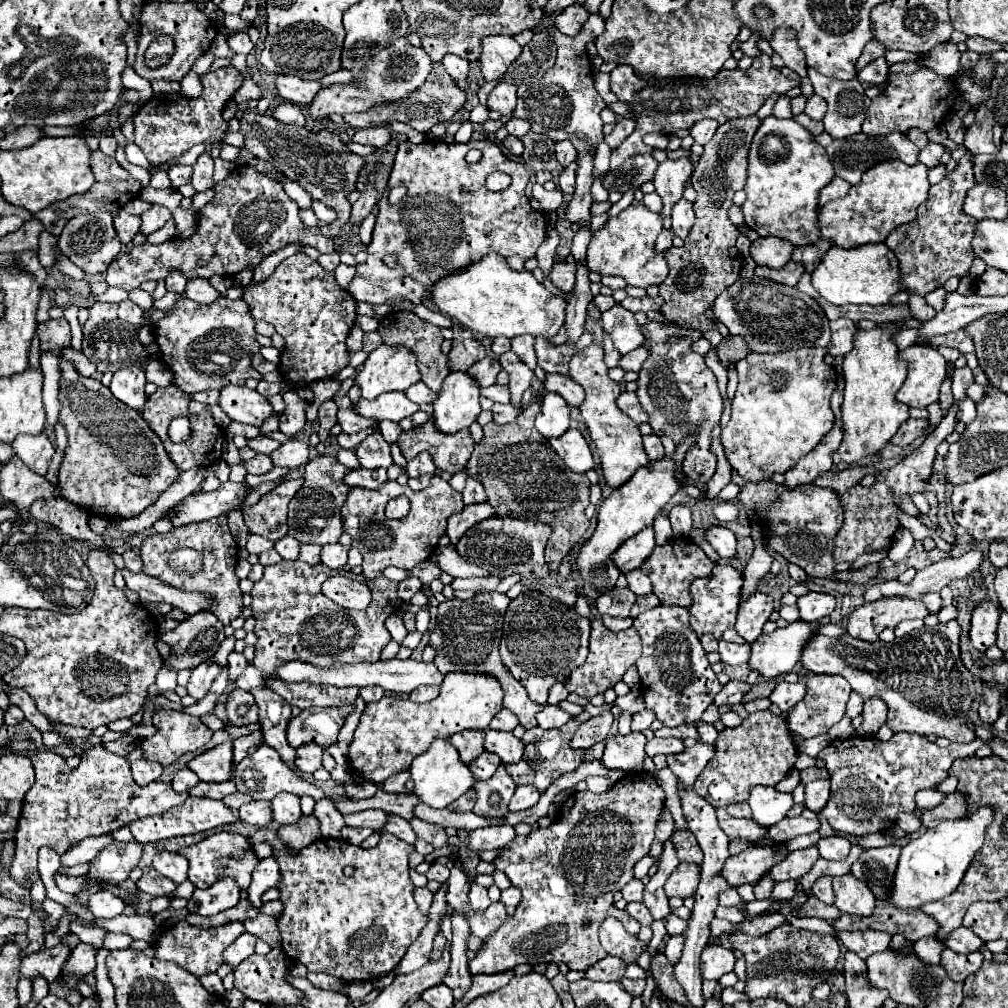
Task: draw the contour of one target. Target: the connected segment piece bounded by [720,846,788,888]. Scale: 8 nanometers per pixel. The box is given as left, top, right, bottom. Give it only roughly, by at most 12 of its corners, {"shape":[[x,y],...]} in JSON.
{"shape":[[752,846],[730,856],[720,876],[734,888],[754,884],[786,850]]}

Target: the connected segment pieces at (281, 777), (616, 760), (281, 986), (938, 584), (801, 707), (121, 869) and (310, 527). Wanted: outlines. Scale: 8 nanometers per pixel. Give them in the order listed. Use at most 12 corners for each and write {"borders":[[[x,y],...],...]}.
{"borders":[[[262,744],[234,772],[238,792],[272,800],[280,792],[326,798]],[[640,732],[606,740],[606,768],[642,772],[646,738]],[[280,948],[252,954],[234,970],[234,986],[266,1006],[300,1004],[284,978]],[[982,552],[944,558],[920,570],[910,584],[878,582],[866,602],[882,598],[920,600],[956,578],[978,570]],[[814,674],[786,716],[792,732],[826,734],[846,714],[850,684]],[[138,842],[106,846],[86,874],[92,882],[76,896],[86,906],[98,884],[120,886],[138,866],[144,846]],[[336,458],[306,464],[288,534],[324,546],[344,532],[348,494]]]}

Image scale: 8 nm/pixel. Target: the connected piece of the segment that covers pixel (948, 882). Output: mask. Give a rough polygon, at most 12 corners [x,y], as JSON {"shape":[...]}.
{"shape":[[994,810],[942,822],[902,848],[888,902],[952,894]]}

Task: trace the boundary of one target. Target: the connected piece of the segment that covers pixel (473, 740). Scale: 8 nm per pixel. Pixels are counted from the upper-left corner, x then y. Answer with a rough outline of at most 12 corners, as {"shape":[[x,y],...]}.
{"shape":[[484,732],[454,734],[450,744],[470,766],[484,750]]}

